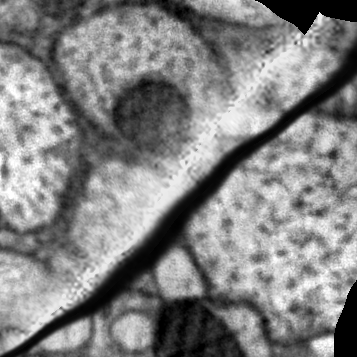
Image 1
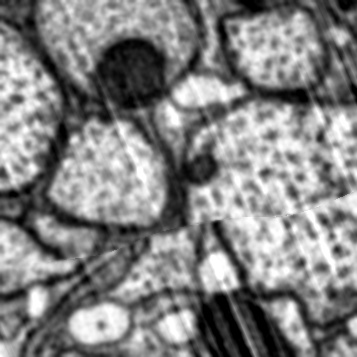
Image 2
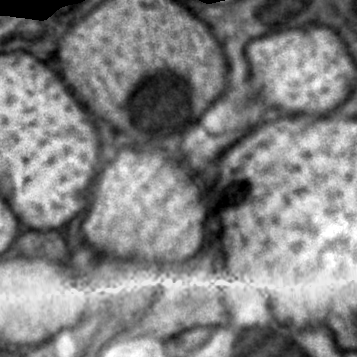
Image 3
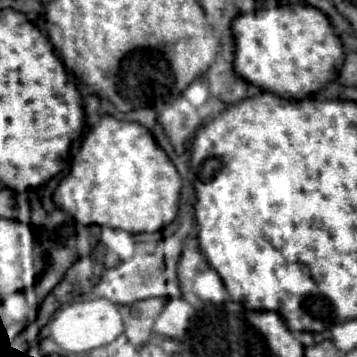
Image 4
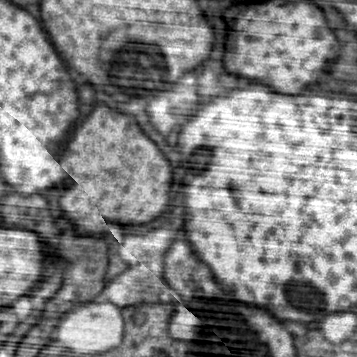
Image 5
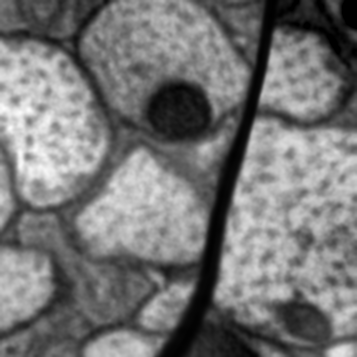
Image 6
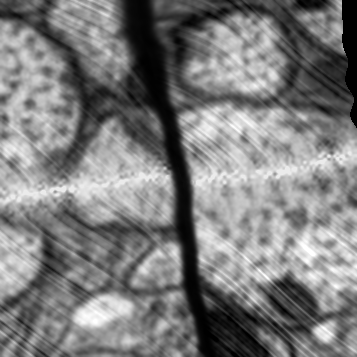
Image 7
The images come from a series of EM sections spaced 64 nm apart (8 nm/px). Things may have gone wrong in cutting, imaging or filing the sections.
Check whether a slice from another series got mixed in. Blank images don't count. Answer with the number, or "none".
none

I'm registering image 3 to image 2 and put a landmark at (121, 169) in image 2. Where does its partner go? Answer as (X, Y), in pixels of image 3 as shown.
(158, 197)

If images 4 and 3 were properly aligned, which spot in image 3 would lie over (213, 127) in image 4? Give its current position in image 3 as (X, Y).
(232, 155)

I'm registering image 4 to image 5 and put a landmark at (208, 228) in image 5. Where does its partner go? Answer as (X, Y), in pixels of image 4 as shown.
(217, 239)

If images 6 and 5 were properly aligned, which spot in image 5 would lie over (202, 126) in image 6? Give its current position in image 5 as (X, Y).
(159, 87)

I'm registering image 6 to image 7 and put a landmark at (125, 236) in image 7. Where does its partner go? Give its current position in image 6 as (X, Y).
(124, 275)

